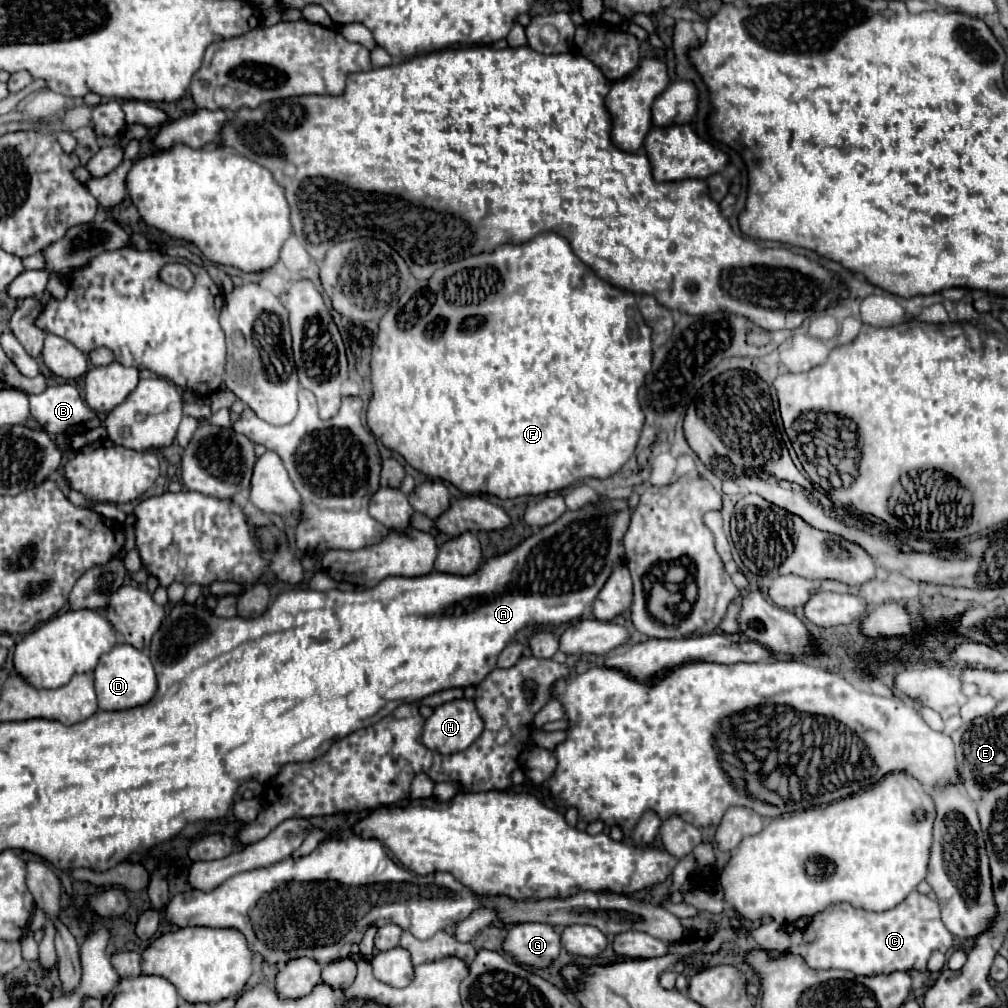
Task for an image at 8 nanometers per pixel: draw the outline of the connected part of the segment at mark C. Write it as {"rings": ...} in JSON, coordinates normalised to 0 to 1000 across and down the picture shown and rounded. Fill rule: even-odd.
{"rings":[[[905,885],[897,895],[879,905],[859,905],[841,895],[831,895],[806,911],[782,917],[786,946],[794,946],[804,960],[845,962],[853,968],[885,966],[889,962],[919,962],[925,942],[940,944],[946,929],[933,913],[933,899],[919,887]]]}

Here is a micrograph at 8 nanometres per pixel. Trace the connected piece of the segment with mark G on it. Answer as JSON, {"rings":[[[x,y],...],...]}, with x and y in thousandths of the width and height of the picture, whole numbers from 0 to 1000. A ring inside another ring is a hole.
{"rings":[[[512,917],[504,923],[498,942],[520,960],[544,960],[556,946],[556,927],[544,917]]]}

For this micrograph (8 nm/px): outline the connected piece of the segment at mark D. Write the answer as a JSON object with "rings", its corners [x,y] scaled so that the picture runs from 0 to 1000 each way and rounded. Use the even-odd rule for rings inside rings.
{"rings":[[[117,639],[109,647],[99,651],[99,657],[93,665],[93,681],[99,704],[127,704],[133,700],[141,700],[155,687],[153,661],[145,647],[129,639]]]}

